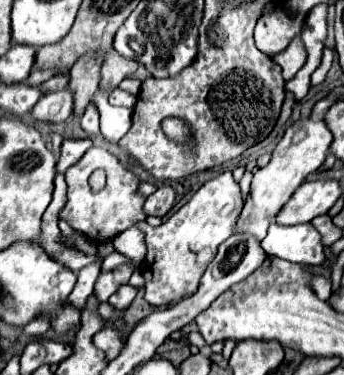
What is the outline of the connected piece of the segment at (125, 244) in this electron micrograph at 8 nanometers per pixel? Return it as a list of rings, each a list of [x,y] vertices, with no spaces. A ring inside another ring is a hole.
[[[132,228],[132,230],[122,232],[122,236],[118,236],[118,240],[114,240],[114,248],[116,248],[116,252],[130,258],[136,266],[140,266],[140,262],[146,256],[144,232],[140,228]]]

